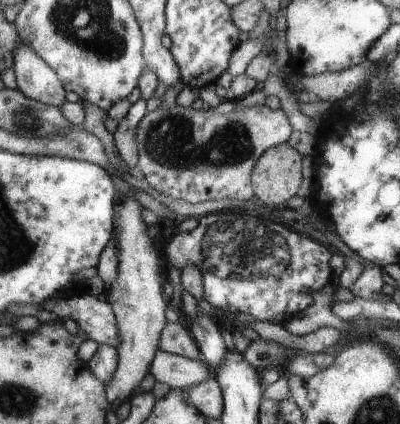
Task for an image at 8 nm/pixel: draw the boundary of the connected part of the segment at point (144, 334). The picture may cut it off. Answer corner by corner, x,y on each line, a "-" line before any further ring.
125,195
117,196
116,201
112,239
118,247
118,275
102,299
110,305
120,335
120,345
117,349
118,369
110,385
104,388
104,394
110,404
118,399
128,399
142,379
149,375
150,363
153,363
154,355
158,352
158,337
161,337
160,333
165,330
164,311
168,308
168,303
162,297
160,255
140,217
140,211
144,207
140,207
136,199

